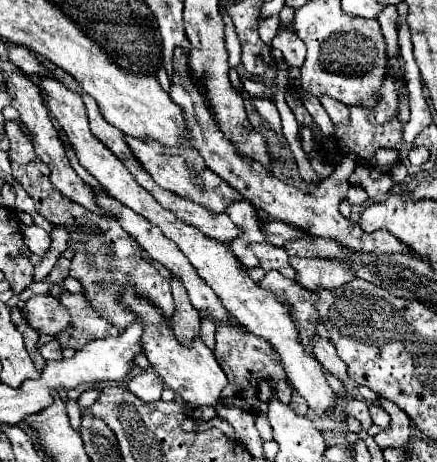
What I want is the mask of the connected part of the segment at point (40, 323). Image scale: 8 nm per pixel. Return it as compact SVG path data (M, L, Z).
M49 294L33 296L25 308L29 312L29 324L39 332L55 336L59 330L69 326L67 310Z

